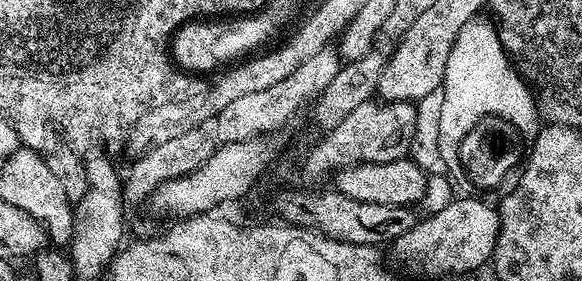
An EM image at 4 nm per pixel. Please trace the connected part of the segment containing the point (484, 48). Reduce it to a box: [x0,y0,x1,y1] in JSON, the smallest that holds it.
[439,16,540,196]

